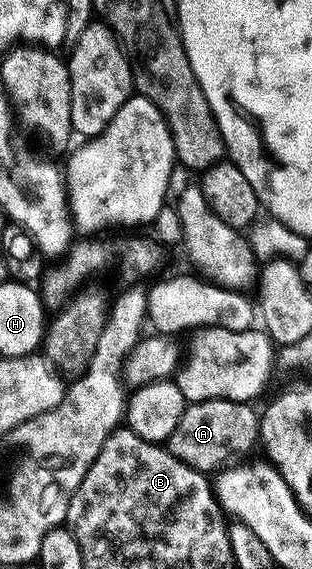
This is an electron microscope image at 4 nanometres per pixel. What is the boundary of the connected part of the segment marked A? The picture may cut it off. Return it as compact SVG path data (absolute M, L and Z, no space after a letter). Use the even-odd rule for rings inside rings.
M229 399L188 403L182 413L182 421L178 421L174 433L166 440L168 452L195 471L215 472L221 465L229 462L227 459L231 451L248 451L252 446L257 446L258 415L250 408L248 403L235 403Z

